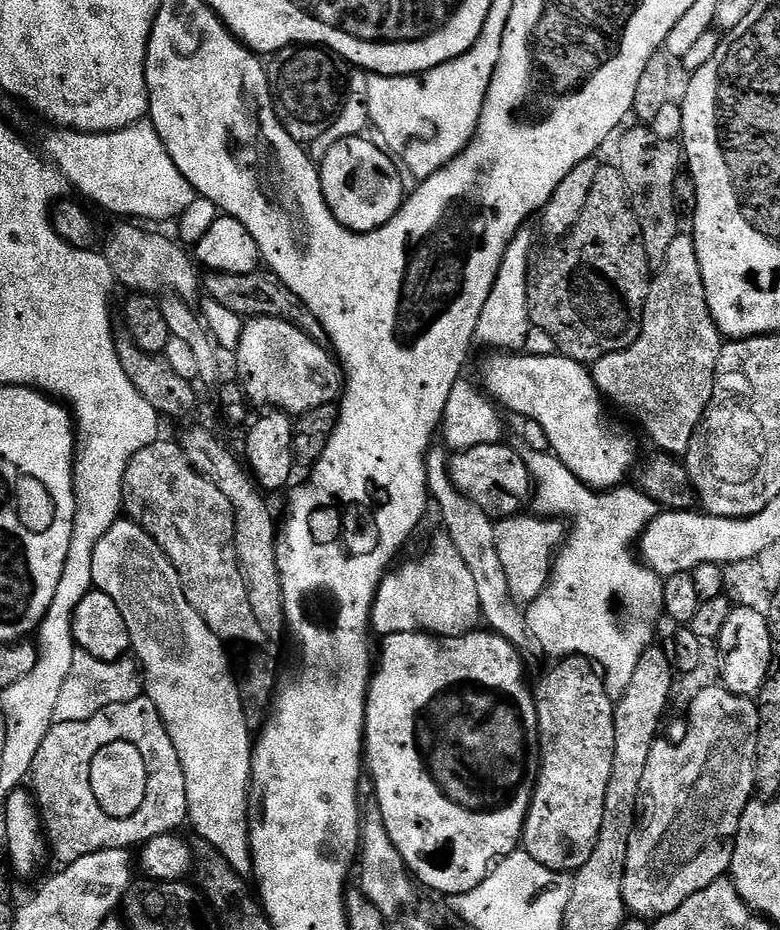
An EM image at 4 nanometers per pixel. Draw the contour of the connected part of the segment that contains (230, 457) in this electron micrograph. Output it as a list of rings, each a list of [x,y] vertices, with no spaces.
[[[192,428],[182,439],[182,447],[191,464],[224,491],[236,511],[236,559],[240,561],[244,580],[248,583],[254,616],[258,618],[265,634],[285,631],[284,586],[276,553],[278,520],[272,517],[272,512],[264,501],[265,493],[257,486],[241,457],[239,460],[214,433],[207,432],[204,428]]]

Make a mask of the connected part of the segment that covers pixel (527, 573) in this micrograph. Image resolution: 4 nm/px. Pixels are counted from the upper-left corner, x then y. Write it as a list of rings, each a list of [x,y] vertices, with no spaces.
[[[517,514],[497,519],[494,530],[498,556],[502,558],[502,568],[506,570],[512,596],[521,606],[533,604],[542,594],[542,590],[546,590],[548,581],[552,579],[554,554],[559,553],[566,539],[563,523],[552,518],[541,518],[536,514],[528,515]]]

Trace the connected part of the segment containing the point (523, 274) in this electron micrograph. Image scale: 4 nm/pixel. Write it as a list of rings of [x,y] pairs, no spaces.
[[[522,230],[512,240],[511,246],[502,258],[502,266],[498,278],[494,282],[494,290],[486,306],[482,308],[482,318],[478,322],[476,340],[489,344],[492,350],[523,349],[530,321],[528,318],[528,269],[534,252],[531,252],[532,236],[528,230]]]

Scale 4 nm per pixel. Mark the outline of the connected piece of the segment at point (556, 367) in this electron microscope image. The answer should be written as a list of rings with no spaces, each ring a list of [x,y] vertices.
[[[492,354],[484,364],[482,388],[497,405],[530,420],[522,430],[529,451],[544,453],[551,449],[588,487],[621,487],[628,471],[637,467],[636,444],[631,434],[618,421],[604,417],[606,401],[592,380],[591,371],[576,360],[559,354]]]

